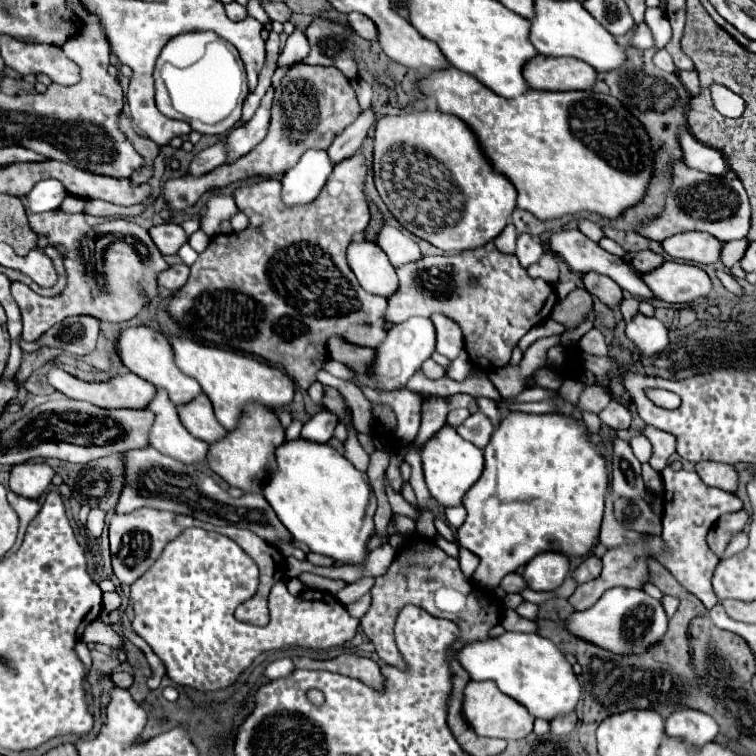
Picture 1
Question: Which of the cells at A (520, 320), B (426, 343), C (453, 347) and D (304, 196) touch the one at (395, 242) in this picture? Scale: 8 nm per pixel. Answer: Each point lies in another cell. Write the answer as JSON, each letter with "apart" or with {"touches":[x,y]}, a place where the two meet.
{"A":{"touches":[410,263]},"B":"apart","C":"apart","D":"apart"}

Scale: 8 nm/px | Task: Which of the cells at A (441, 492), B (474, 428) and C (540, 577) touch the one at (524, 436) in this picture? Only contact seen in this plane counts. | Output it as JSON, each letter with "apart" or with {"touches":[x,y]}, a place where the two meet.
{"A":{"touches":[477,478]},"B":{"touches":[489,438]},"C":{"touches":[544,551]}}

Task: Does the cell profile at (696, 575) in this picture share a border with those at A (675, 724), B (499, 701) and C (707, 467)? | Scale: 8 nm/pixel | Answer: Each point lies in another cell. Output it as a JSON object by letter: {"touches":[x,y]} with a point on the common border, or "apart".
{"A":"apart","B":"apart","C":{"touches":[712,485]}}

